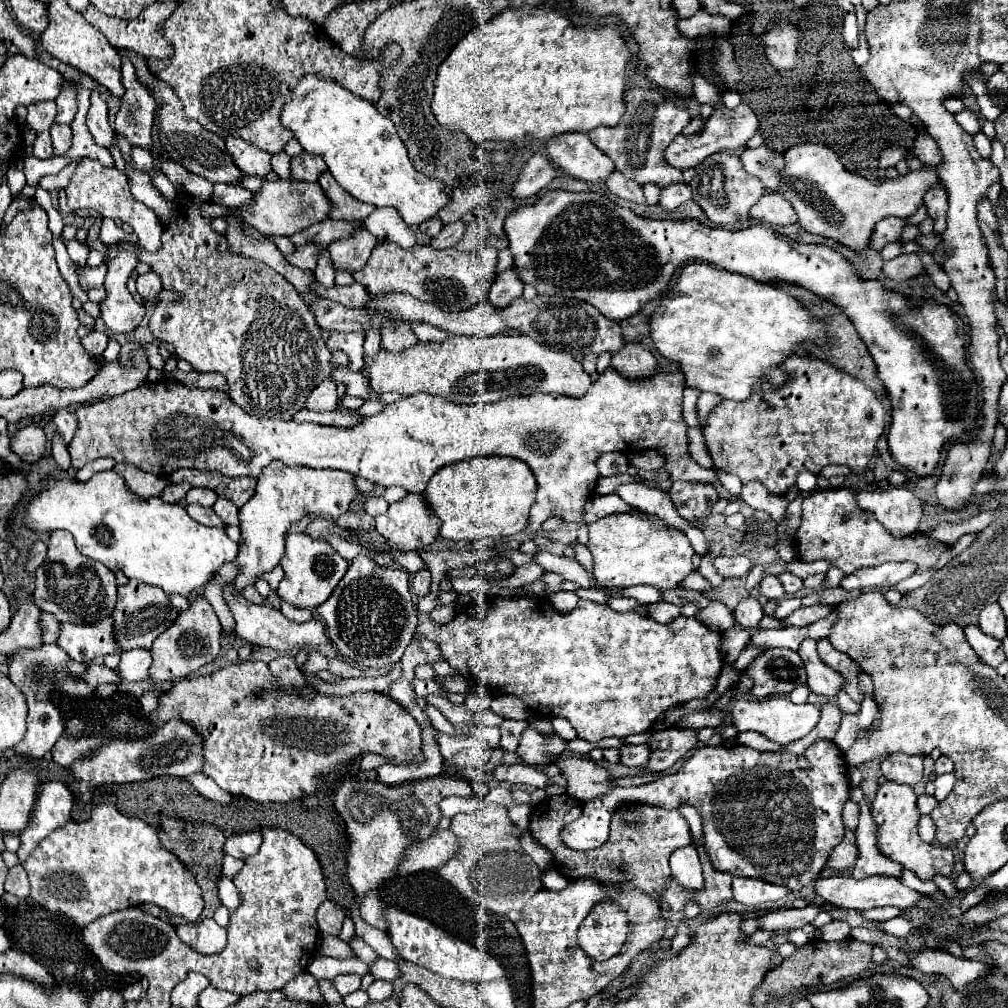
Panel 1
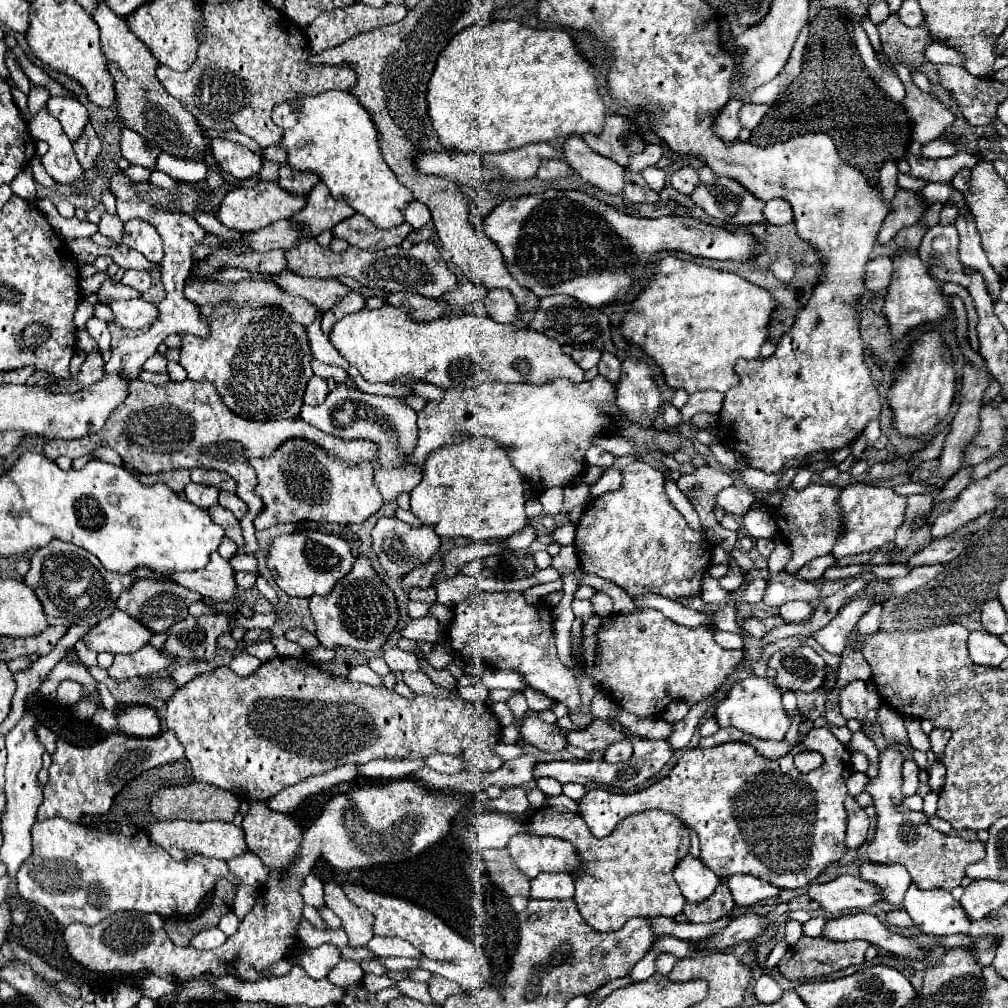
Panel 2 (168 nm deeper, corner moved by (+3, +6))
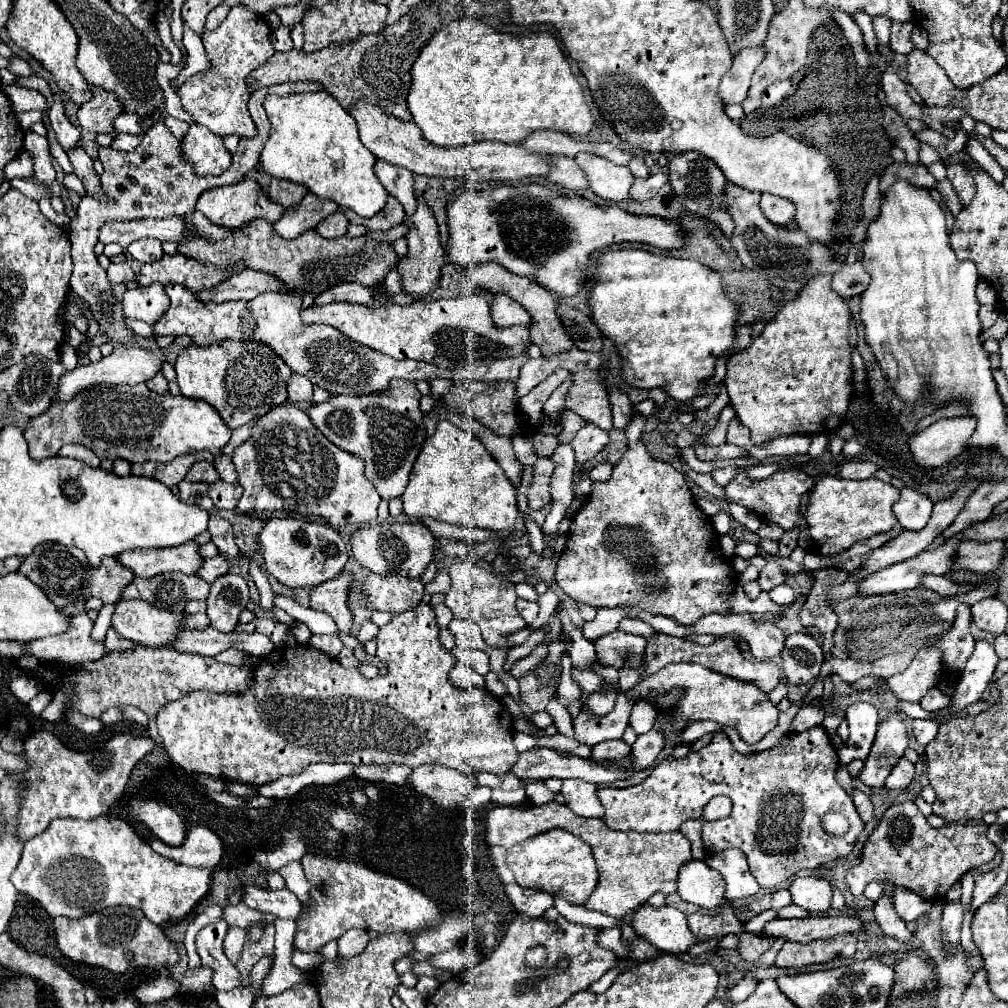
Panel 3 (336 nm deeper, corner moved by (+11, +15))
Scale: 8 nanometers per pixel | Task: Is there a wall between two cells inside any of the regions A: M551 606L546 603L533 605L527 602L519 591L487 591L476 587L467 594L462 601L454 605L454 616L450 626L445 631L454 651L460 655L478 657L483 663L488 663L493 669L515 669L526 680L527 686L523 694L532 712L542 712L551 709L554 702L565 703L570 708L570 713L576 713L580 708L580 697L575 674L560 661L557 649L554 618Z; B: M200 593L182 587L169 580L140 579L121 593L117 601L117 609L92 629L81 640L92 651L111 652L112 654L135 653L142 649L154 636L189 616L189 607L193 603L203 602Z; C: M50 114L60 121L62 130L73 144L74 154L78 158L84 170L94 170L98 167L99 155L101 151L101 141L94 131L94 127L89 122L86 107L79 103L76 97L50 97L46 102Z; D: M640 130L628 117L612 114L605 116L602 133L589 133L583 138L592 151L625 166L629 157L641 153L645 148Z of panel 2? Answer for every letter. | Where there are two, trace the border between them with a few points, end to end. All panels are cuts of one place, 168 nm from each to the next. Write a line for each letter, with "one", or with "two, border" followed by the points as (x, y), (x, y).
A: two, border (527, 686), (529, 685), (540, 690), (554, 701)
B: two, border (117, 609), (120, 608), (128, 612), (157, 633)
C: two, border (89, 122), (84, 128), (84, 133), (73, 144)
D: one

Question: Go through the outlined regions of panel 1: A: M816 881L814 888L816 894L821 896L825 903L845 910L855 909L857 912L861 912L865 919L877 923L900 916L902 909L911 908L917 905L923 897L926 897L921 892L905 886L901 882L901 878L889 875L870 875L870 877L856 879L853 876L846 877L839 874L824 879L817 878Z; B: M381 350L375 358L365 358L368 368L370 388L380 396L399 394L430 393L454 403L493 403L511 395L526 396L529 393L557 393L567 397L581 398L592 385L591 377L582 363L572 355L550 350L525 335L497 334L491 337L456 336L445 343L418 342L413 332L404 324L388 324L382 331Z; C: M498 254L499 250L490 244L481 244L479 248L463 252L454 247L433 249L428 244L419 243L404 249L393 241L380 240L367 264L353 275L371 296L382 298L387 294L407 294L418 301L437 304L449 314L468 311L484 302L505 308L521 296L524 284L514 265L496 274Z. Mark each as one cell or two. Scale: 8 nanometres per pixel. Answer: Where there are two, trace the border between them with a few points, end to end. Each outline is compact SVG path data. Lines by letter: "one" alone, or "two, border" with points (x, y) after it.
A: two, border (900, 910), (895, 906), (886, 905), (874, 906), (860, 911)
B: two, border (418, 342), (415, 342), (399, 354), (381, 350)
C: two, border (496, 274), (488, 290), (488, 301)

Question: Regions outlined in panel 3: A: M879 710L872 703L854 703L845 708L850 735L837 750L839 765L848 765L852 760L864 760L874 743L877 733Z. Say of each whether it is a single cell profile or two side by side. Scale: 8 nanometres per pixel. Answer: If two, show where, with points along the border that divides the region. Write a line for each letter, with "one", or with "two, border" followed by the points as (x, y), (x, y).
A: one

